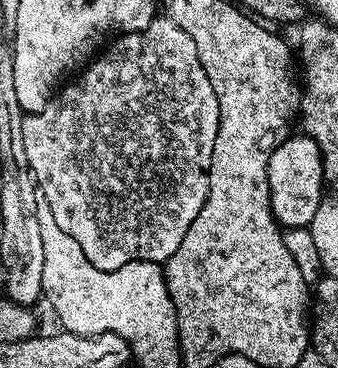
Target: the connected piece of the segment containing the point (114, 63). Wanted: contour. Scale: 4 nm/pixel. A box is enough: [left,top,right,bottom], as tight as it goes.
[23,18,220,272]

